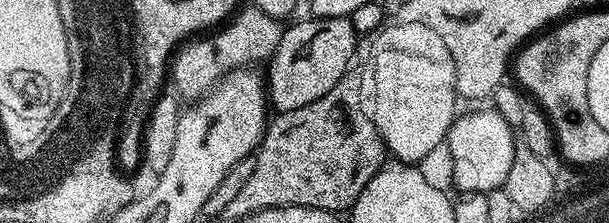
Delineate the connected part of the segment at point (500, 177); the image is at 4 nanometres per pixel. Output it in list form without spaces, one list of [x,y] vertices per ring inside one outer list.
[[[487,109],[487,111],[458,116],[449,132],[452,133],[453,139],[445,140],[448,154],[463,155],[459,159],[465,161],[465,175],[467,175],[467,183],[471,181],[471,193],[487,194],[488,191],[498,190],[508,179],[515,156],[517,141],[508,123],[493,109]]]

